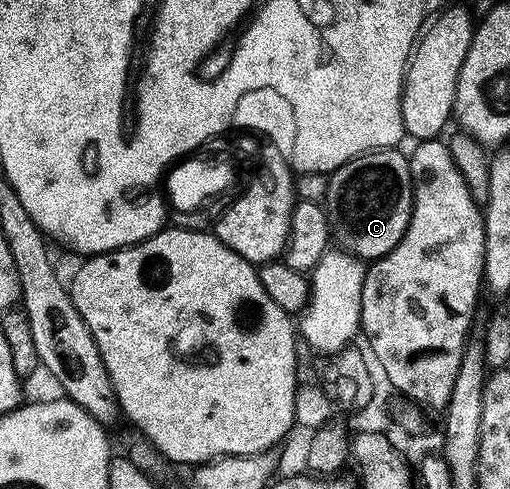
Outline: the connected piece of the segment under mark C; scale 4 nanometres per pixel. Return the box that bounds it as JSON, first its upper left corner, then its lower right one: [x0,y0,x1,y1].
[323,149,413,261]

